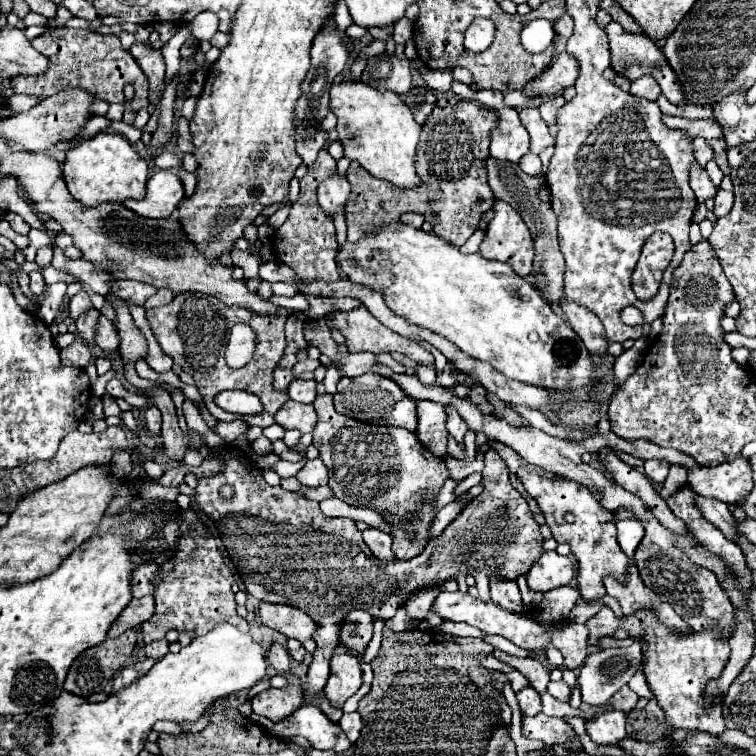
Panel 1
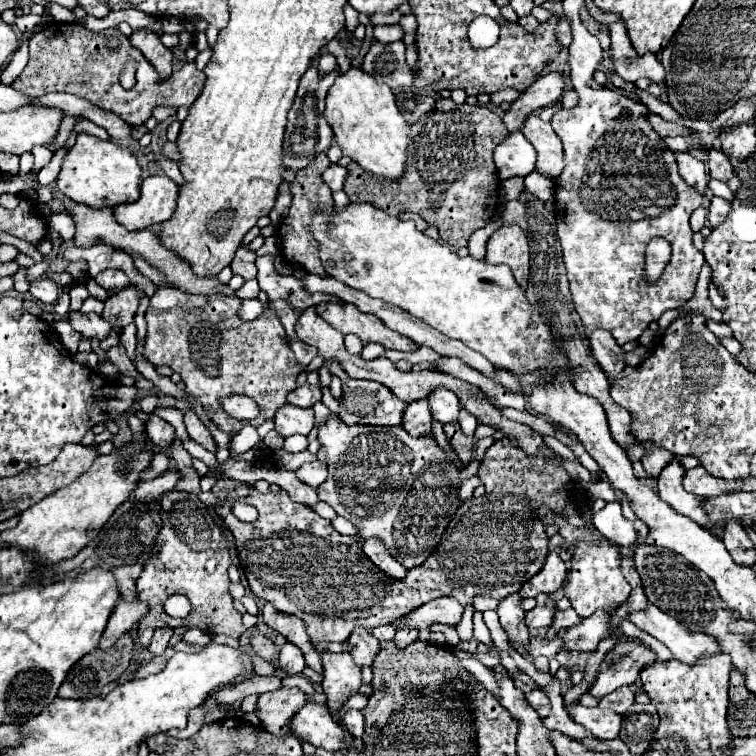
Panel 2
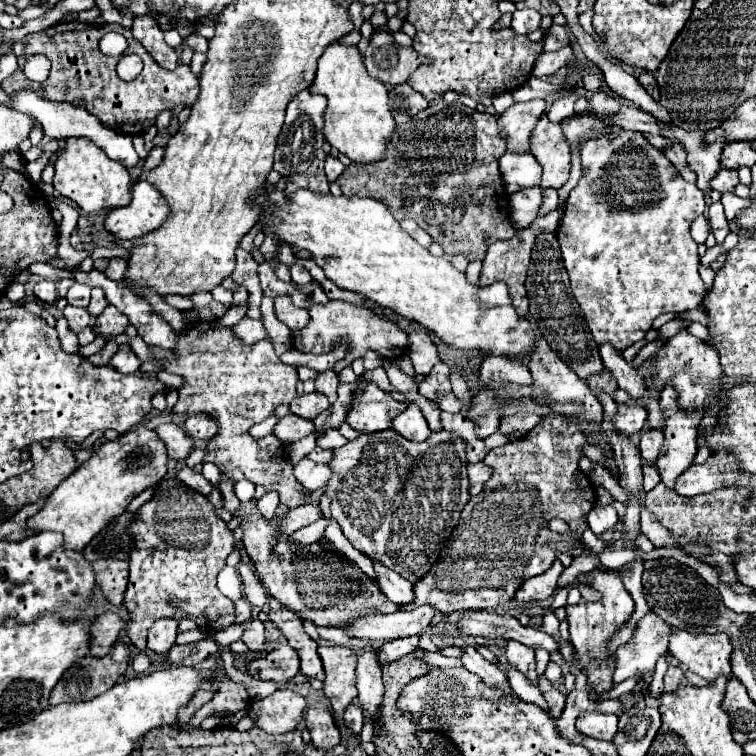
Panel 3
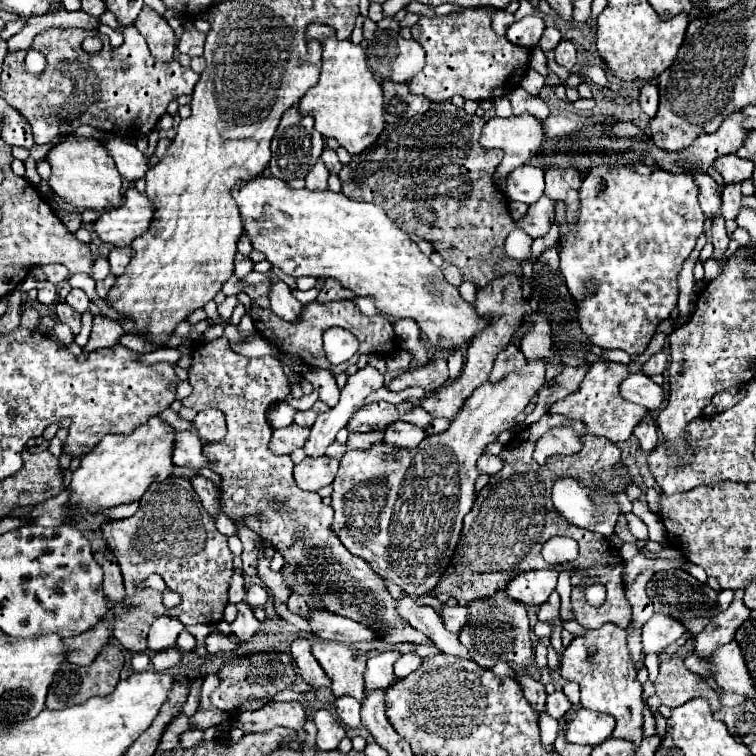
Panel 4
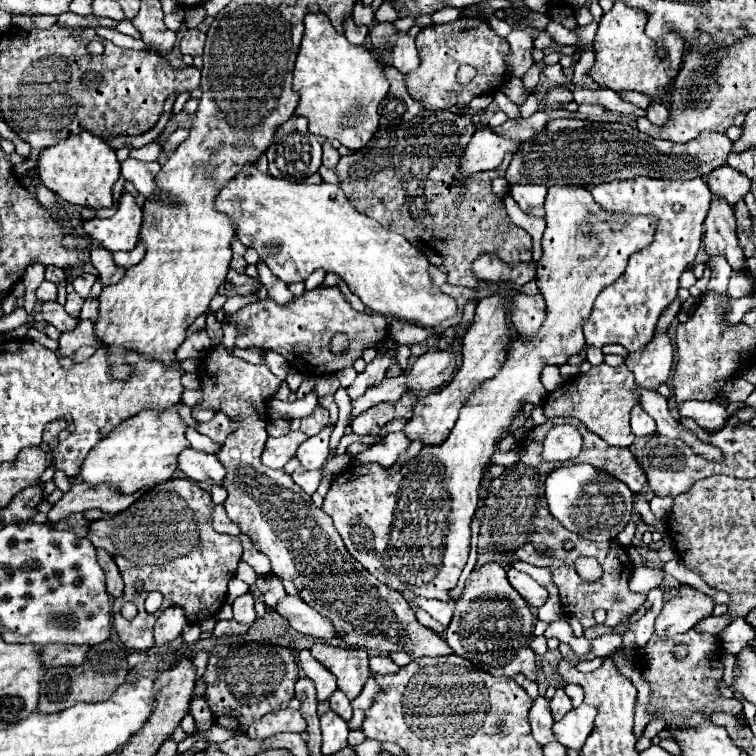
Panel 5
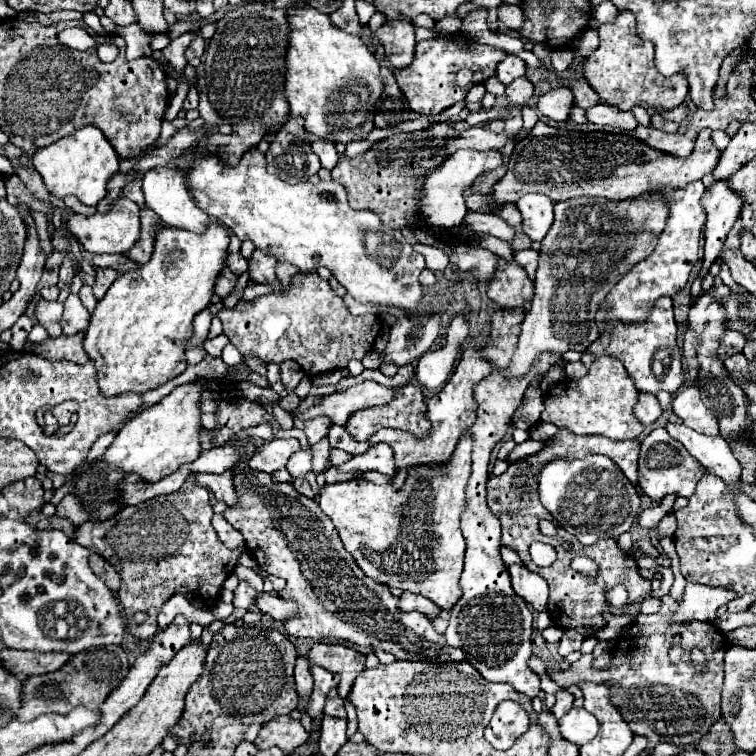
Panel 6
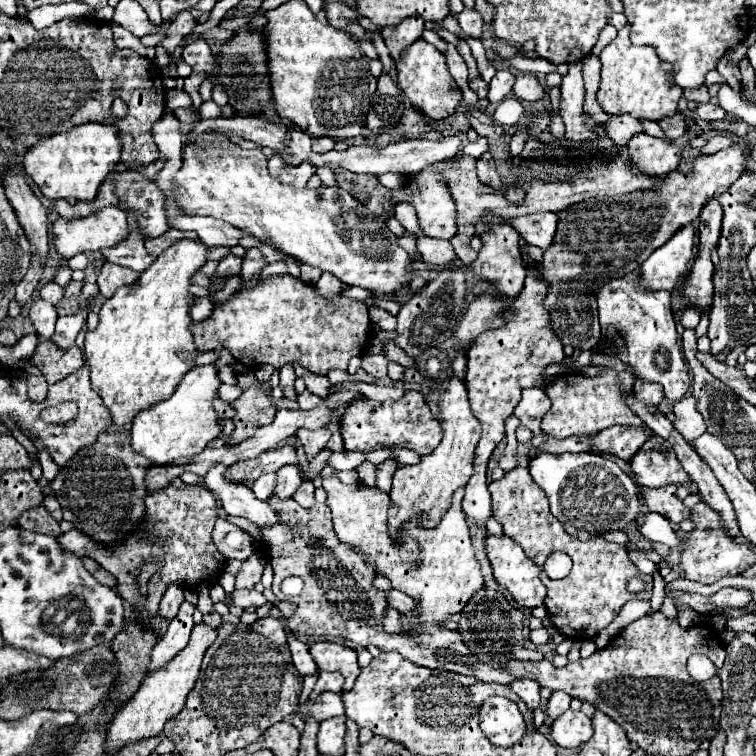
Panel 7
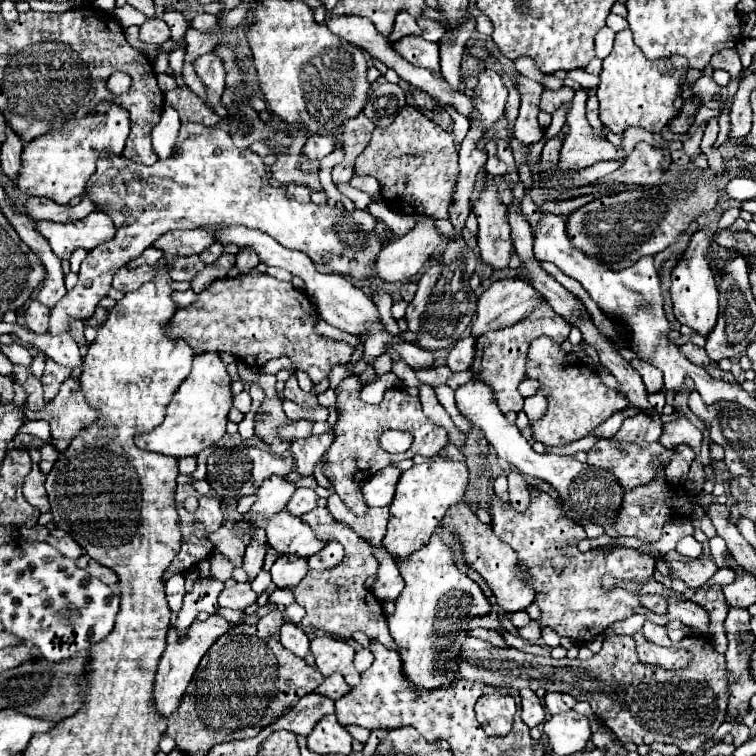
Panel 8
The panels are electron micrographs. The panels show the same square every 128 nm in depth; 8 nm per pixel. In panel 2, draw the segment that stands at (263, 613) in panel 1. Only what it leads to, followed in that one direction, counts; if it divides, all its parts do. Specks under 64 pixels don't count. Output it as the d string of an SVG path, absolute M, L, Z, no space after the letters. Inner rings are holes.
M270 604L264 606L264 612L262 612L262 614L264 614L264 622L266 622L270 628L274 628L276 632L280 632L288 642L296 644L296 646L302 650L306 664L308 664L314 672L322 674L322 660L320 660L318 652L314 650L310 638L306 636L304 622L298 620L296 616L278 612L278 610L276 610L274 606L270 606Z

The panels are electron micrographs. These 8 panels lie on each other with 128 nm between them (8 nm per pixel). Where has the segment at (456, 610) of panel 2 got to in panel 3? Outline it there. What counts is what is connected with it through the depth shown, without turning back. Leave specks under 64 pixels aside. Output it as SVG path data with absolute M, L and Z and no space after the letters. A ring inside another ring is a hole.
M418 606L414 610L398 610L394 614L374 614L354 620L350 628L342 628L346 636L356 640L382 640L390 642L396 638L418 636L424 632L434 618L434 608Z

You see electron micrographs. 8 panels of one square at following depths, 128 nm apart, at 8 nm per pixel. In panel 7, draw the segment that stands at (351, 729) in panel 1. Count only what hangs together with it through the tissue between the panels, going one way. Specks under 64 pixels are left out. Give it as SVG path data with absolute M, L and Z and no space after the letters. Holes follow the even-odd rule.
M322 692L316 700L306 700L298 710L296 716L306 720L306 716L314 718L316 722L324 722L332 716L344 716L344 706L340 700L340 694L334 692Z

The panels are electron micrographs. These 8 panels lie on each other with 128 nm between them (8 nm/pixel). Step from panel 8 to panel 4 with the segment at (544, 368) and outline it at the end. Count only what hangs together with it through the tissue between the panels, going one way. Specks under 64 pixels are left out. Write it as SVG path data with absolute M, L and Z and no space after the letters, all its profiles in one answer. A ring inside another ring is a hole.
M596 362L590 366L588 374L580 382L580 388L576 392L568 394L566 398L554 402L548 412L550 414L562 414L570 420L582 420L586 424L588 434L604 436L612 442L624 442L632 436L632 430L642 420L642 416L648 412L646 408L642 408L638 404L630 404L628 400L622 398L620 384L622 384L622 380L626 380L626 376L630 376L630 370L624 364Z

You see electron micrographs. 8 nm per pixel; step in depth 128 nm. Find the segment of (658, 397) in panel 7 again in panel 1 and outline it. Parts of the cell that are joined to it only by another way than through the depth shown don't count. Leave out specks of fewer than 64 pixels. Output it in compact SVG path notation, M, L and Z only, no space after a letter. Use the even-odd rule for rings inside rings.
M646 460L644 462L644 474L652 482L658 482L658 484L662 484L666 480L668 468L670 468L670 464L666 460Z

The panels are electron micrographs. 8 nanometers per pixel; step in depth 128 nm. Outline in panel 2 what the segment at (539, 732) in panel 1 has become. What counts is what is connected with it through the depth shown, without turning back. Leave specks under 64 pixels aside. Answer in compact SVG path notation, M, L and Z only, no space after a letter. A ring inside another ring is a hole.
M554 678L552 684L546 686L546 690L550 690L550 702L552 702L552 714L548 718L544 718L544 726L548 730L558 730L570 738L580 738L582 744L592 746L592 742L596 742L594 736L590 736L590 732L586 732L580 724L576 724L574 720L570 720L568 712L564 710L564 702L562 702L562 694L560 694L560 680Z

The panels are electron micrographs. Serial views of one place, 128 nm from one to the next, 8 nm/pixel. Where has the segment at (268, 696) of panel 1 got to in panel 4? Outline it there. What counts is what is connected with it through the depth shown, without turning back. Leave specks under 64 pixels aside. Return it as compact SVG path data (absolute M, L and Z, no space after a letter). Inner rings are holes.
M270 702L262 710L256 712L242 712L234 726L244 730L246 734L268 732L276 726L284 726L290 730L300 730L306 722L304 706L300 702Z

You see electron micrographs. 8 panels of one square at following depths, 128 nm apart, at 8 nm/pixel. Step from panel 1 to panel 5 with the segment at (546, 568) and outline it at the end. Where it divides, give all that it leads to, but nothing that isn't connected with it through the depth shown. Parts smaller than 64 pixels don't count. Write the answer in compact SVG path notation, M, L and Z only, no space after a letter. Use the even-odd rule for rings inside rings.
M510 568L510 570L508 570L508 580L510 580L510 584L518 590L518 594L520 594L530 606L540 608L540 606L546 602L548 590L546 590L544 586L540 586L540 584L538 584L534 578L530 578L528 574L522 574L522 572Z

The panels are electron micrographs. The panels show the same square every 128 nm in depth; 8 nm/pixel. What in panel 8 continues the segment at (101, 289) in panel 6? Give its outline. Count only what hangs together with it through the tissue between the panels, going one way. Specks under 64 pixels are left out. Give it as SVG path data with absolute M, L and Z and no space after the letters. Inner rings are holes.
M138 266L134 270L130 268L120 268L116 274L114 274L114 282L112 286L116 290L124 290L124 292L130 292L130 290L138 290L144 282L148 282L150 278L154 278L154 266Z

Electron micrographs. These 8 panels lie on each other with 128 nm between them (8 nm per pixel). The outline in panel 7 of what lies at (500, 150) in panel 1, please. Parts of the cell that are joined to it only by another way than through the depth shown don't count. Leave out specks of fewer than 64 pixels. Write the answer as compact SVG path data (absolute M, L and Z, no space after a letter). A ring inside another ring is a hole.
M534 212L528 216L514 218L510 220L510 224L528 244L538 246L540 250L546 250L554 242L558 216L554 212Z

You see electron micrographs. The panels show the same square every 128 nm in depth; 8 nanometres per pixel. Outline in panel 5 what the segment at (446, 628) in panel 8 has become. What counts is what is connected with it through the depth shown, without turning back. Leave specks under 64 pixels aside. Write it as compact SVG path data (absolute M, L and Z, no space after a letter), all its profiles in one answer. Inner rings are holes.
M552 186L548 190L548 196L546 196L546 232L542 236L542 258L538 262L538 274L536 274L536 282L538 282L538 288L544 296L544 302L546 302L546 320L542 324L542 332L538 332L538 340L522 340L522 336L518 336L518 332L512 334L512 342L508 346L508 358L506 362L502 364L500 372L492 378L492 380L486 380L466 402L466 406L462 408L460 412L460 418L454 426L454 430L450 432L448 440L440 446L424 446L420 450L420 454L416 458L412 458L410 462L406 462L398 474L390 474L390 470L378 466L378 464L366 464L366 466L356 466L354 470L346 472L344 476L338 476L334 478L328 494L324 496L324 504L322 504L322 510L334 520L334 528L338 530L338 534L342 536L344 540L344 546L346 550L370 572L374 574L380 582L384 582L386 586L402 592L402 590L410 590L414 596L424 596L424 598L436 598L436 600L442 600L442 602L448 602L450 600L450 590L458 584L458 578L466 566L466 560L468 560L468 552L470 552L470 522L472 522L472 516L478 508L478 486L480 486L480 480L482 480L482 468L484 464L490 460L490 456L494 454L494 442L498 436L506 436L508 430L510 430L510 424L512 420L516 418L516 414L524 408L526 402L534 402L536 406L542 404L542 398L546 398L546 390L540 382L540 372L546 364L564 364L568 356L574 356L574 354L580 354L582 348L586 346L586 340L584 340L584 332L582 332L582 326L584 326L584 320L590 316L592 312L592 304L596 300L596 296L610 284L614 284L618 280L618 276L622 276L622 272L626 270L626 260L634 254L634 252L640 252L642 248L650 246L652 240L654 240L654 232L656 232L656 224L658 224L658 218L654 216L610 216L608 212L602 212L602 208L598 208L598 204L594 202L594 198L590 196L590 192L582 186Z

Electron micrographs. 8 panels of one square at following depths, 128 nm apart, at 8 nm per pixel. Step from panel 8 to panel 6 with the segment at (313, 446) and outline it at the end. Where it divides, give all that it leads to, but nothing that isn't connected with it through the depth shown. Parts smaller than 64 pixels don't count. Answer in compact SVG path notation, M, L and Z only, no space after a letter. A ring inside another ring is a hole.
M320 416L320 418L314 418L314 420L296 420L294 428L304 430L306 436L308 436L308 442L316 444L316 442L320 442L328 434L330 420L326 416Z

